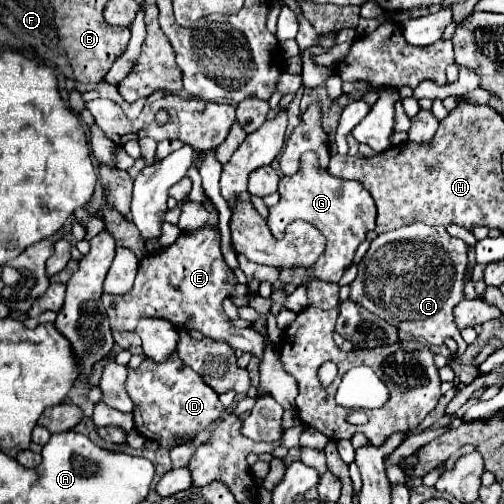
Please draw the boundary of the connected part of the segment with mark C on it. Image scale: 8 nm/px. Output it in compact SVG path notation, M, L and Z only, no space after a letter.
M411 223L377 235L357 267L357 279L351 283L351 301L413 339L443 345L451 337L459 347L461 343L467 347L451 313L463 299L463 271L467 267L467 243L463 239L451 237L445 227Z

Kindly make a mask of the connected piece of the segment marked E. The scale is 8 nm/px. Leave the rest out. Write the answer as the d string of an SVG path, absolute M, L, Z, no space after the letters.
M205 225L197 231L183 231L177 241L151 253L139 261L137 279L129 293L107 295L101 301L107 309L111 331L135 331L139 319L157 317L167 319L173 327L187 327L187 331L201 331L203 337L225 341L237 351L249 351L257 359L263 357L265 339L253 329L237 329L223 311L223 301L229 299L237 287L235 273L227 267L221 249L221 233L217 227Z

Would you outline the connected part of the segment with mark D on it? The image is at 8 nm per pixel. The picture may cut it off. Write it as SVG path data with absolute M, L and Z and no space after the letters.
M175 353L165 363L155 363L153 359L145 357L137 371L129 369L127 391L135 403L135 429L143 437L157 441L163 449L175 449L191 443L197 433L209 429L215 419L221 419L221 415L227 411L227 407L219 401L219 395L201 379L201 375L183 365Z

